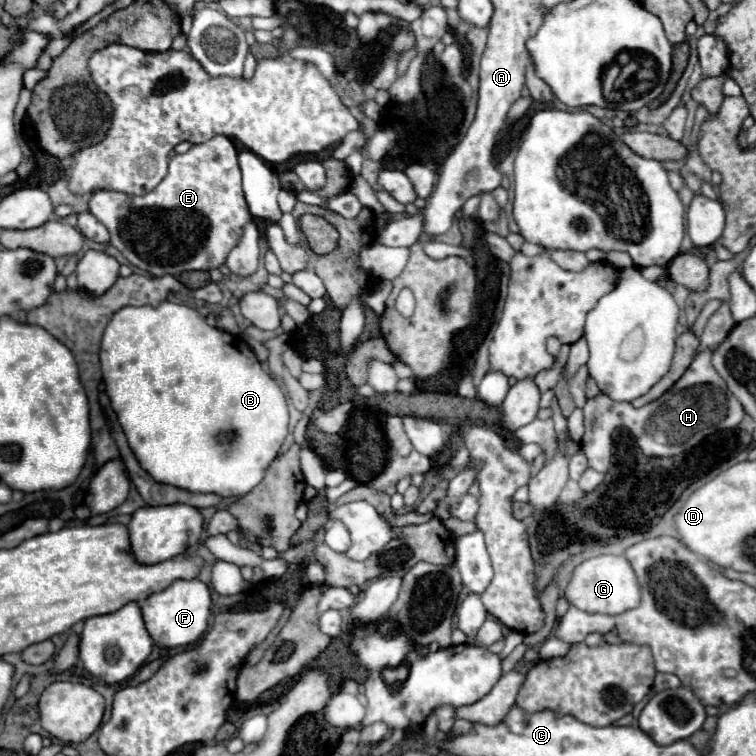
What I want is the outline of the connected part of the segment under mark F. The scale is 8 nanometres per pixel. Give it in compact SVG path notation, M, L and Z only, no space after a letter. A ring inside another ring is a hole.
M178 579L168 589L160 593L152 593L148 599L144 599L142 615L154 643L170 649L170 647L192 645L202 637L202 633L208 627L210 607L212 607L212 599L210 599L210 589L206 583L202 583L200 579L190 579L190 581Z

